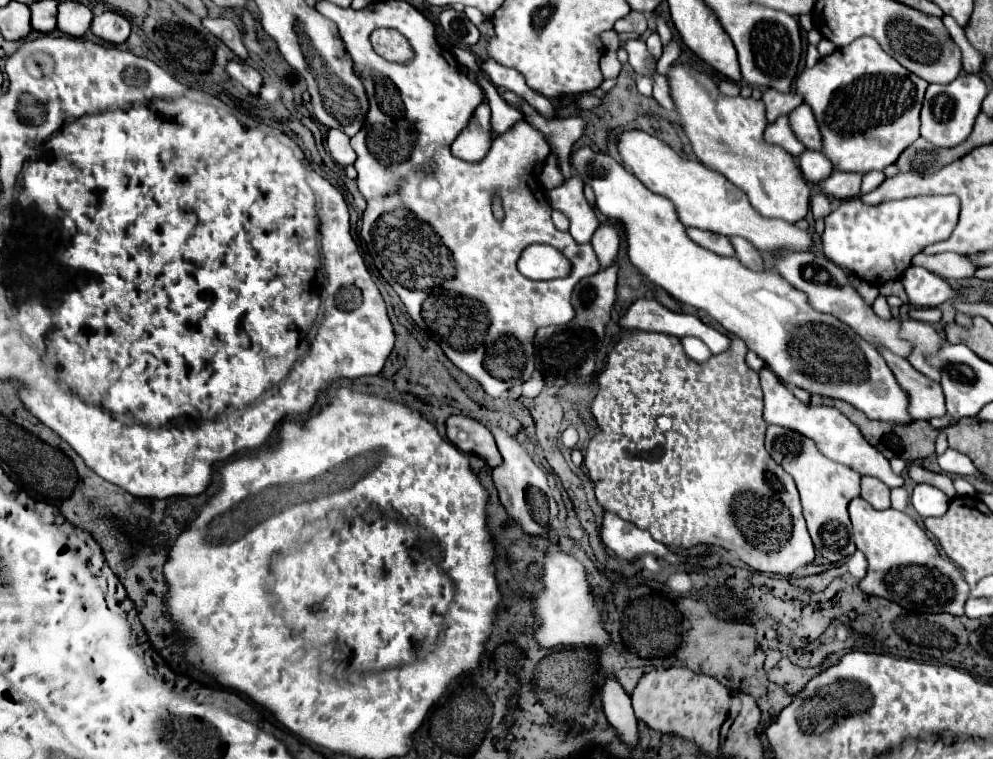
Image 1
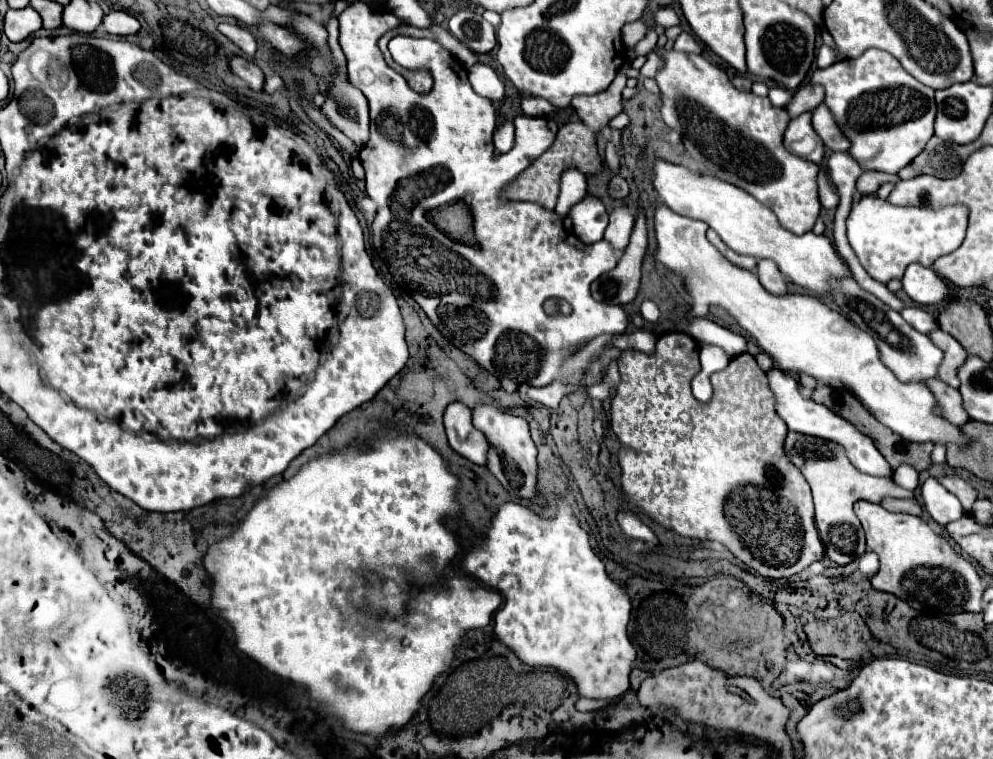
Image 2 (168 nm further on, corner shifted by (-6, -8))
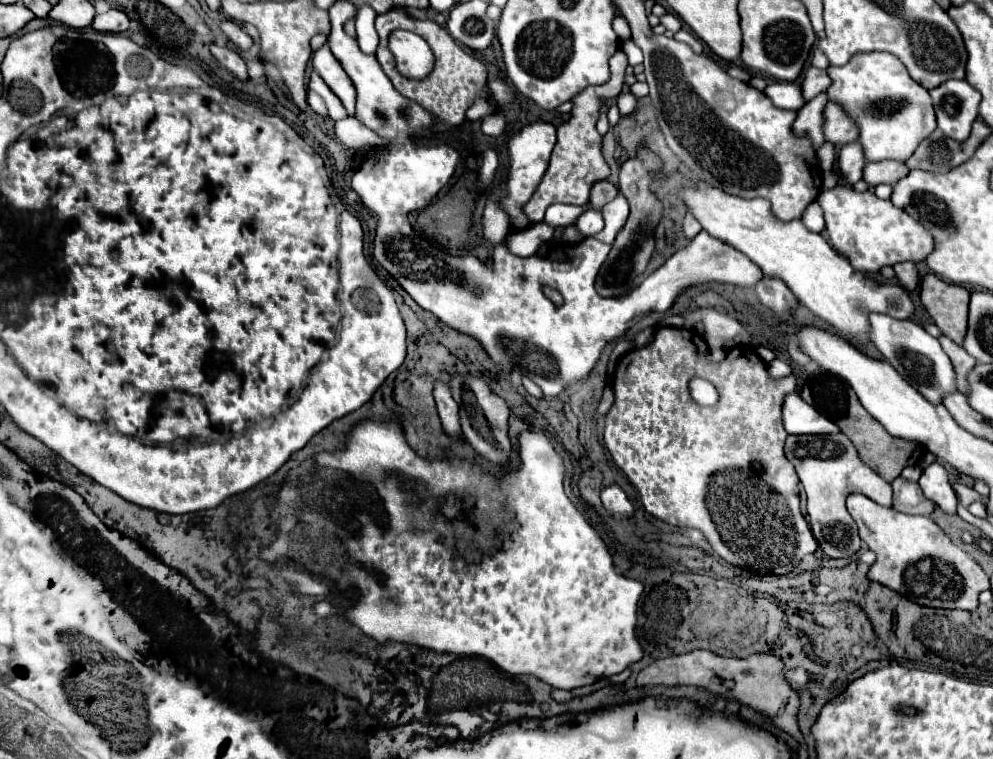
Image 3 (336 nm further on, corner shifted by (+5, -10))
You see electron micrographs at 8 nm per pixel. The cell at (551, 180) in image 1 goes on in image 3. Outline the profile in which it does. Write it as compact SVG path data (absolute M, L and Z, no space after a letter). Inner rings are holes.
M541 222L541 224L535 224L531 228L525 228L521 232L511 232L505 240L505 246L511 254L525 258L525 256L533 256L537 252L537 248L543 242L553 240L553 236L555 236L555 228Z

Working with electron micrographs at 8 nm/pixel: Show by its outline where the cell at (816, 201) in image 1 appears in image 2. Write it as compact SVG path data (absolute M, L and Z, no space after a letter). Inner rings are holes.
M822 168L820 174L818 174L818 186L820 186L820 204L822 204L826 210L836 208L836 206L838 206L838 196L836 196L832 184L830 184L828 178L826 178L826 170L824 170L824 168Z

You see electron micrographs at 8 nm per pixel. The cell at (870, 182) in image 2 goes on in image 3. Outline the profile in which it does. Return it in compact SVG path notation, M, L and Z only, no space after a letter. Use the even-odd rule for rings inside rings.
M869 162L865 166L863 180L867 180L871 186L895 184L907 172L909 172L909 168L905 166L905 162Z

